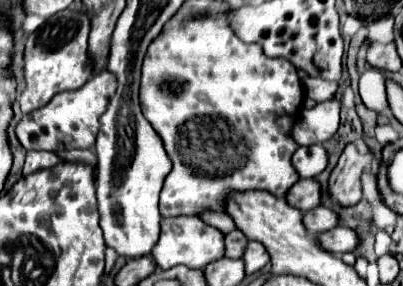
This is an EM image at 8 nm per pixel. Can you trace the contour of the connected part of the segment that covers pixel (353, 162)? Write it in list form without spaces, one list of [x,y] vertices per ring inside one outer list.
[[[347,144],[339,162],[337,162],[337,166],[333,168],[333,172],[329,176],[329,196],[331,196],[331,200],[335,204],[343,206],[343,208],[355,206],[361,200],[361,172],[369,166],[371,166],[371,154],[359,154],[353,144]]]

